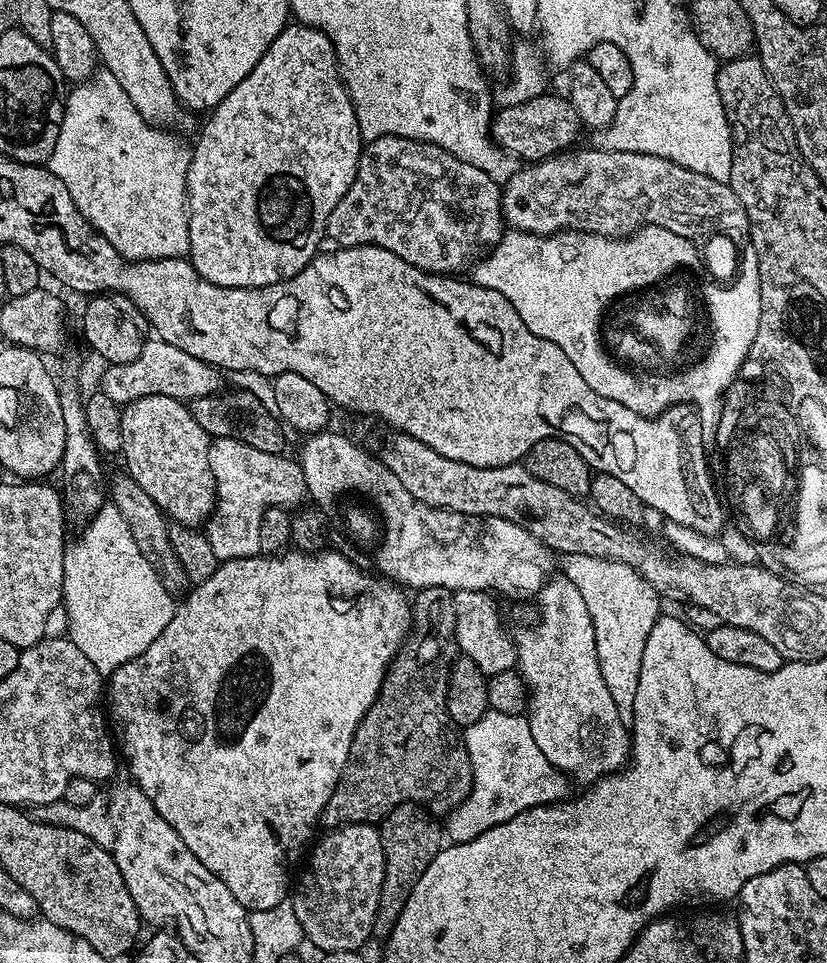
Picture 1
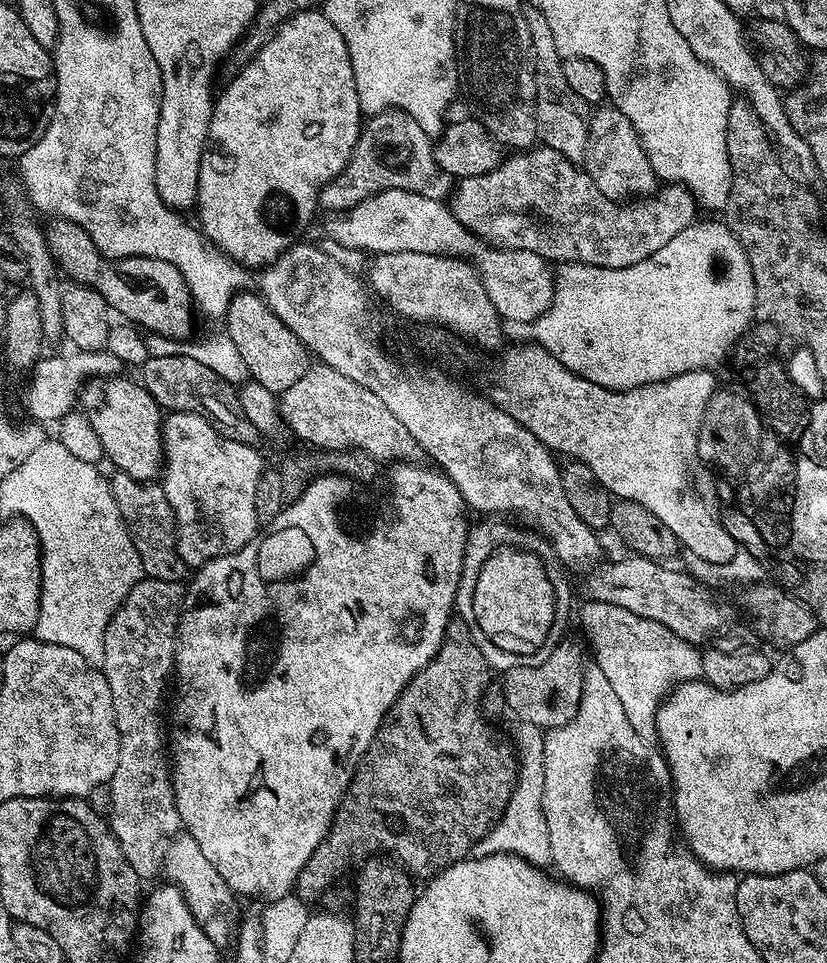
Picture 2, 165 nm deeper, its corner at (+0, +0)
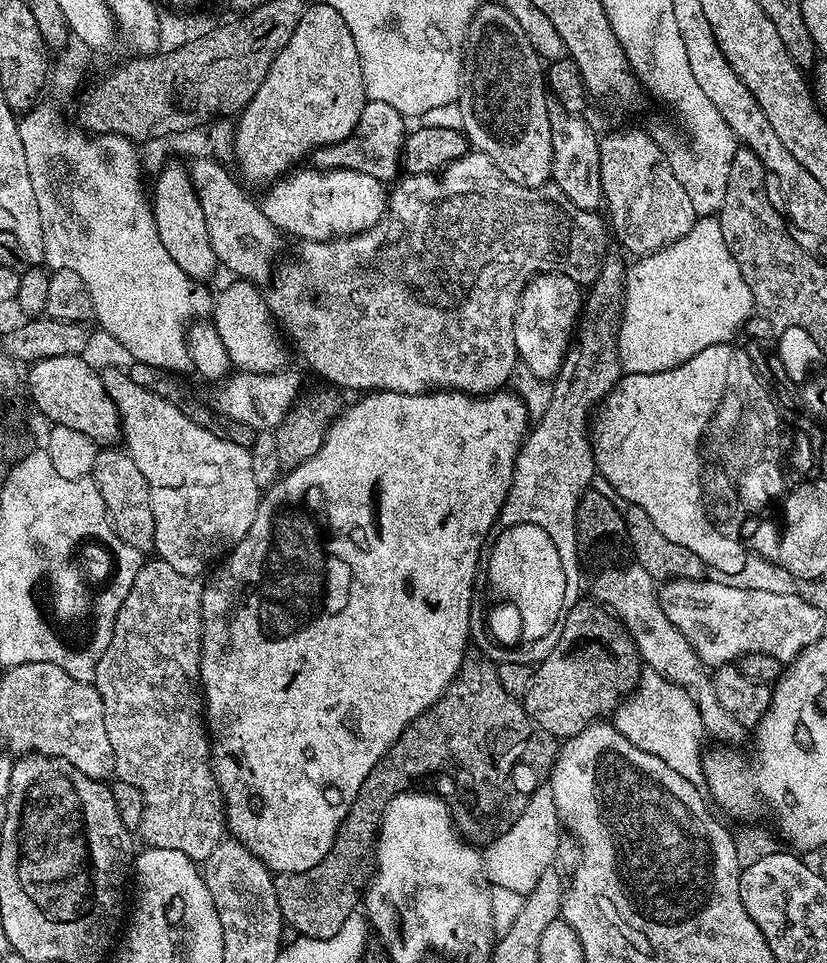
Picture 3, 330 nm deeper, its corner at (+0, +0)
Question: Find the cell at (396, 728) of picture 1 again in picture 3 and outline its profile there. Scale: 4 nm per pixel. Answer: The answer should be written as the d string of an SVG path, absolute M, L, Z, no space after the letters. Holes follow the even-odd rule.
M473 654L465 655L462 666L458 670L458 674L450 682L450 686L444 692L443 696L440 697L440 700L434 702L434 706L430 706L414 722L410 722L410 726L406 726L404 733L393 742L387 754L377 762L374 766L374 770L370 770L366 782L362 782L362 786L358 790L358 798L354 798L354 802L350 806L346 818L338 826L338 834L330 846L326 858L322 858L322 862L318 862L318 866L310 866L310 870L306 870L305 872L280 874L275 877L276 893L278 894L278 910L282 914L285 925L287 925L291 931L293 928L293 933L295 933L296 936L305 936L306 938L334 938L334 934L338 934L338 930L341 929L342 922L346 922L346 918L350 918L350 914L361 907L364 890L368 887L369 879L374 871L374 853L376 851L376 837L380 830L380 820L384 817L384 811L389 802L395 798L395 796L399 796L400 793L409 791L409 789L415 785L412 784L415 780L424 780L427 776L449 776L449 778L456 783L456 788L450 789L449 792L446 793L446 796L450 801L452 822L456 825L457 832L473 846L487 846L492 840L497 840L499 836L506 834L506 830L510 830L510 826L514 826L514 822L518 822L518 818L522 818L522 810L526 810L526 802L530 802L532 795L542 787L549 777L551 777L552 767L556 765L556 753L558 751L557 741L552 738L532 740L532 732L534 733L532 719L524 713L523 703L521 703L517 697L515 700L515 698L504 689L504 684L500 681L501 669L483 654L475 654L476 656L472 655Z

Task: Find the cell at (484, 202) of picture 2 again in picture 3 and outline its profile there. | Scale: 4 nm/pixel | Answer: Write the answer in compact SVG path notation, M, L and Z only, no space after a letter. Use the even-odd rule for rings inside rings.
M470 150L462 158L446 165L441 172L427 172L417 176L408 174L403 178L404 181L401 179L395 185L396 189L391 189L384 216L377 224L370 226L370 230L353 236L337 236L334 240L306 240L299 245L300 260L286 265L281 270L280 277L271 281L272 289L267 289L266 297L272 317L288 336L292 335L292 340L296 343L297 350L304 355L305 362L324 382L340 390L349 388L355 394L367 394L373 390L406 392L410 388L407 380L412 384L419 380L429 380L432 383L429 385L451 386L457 392L469 394L487 394L503 389L516 364L518 368L514 318L524 288L532 277L539 276L542 272L560 272L575 284L591 286L598 278L605 256L610 252L610 232L606 227L605 217L599 211L587 212L574 206L570 198L553 182L537 188L523 188L518 186L518 182L510 182L510 178L506 178L486 154L475 150Z

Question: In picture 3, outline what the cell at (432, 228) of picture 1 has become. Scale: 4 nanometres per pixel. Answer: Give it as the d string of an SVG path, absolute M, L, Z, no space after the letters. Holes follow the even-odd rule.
M368 100L362 110L362 118L358 118L358 126L354 126L354 130L342 142L328 144L311 153L311 167L321 170L349 168L362 174L370 174L370 178L378 178L385 182L395 181L396 171L399 173L402 168L406 135L404 124L405 117L401 116L398 110L394 110L394 106L386 106L386 102Z

